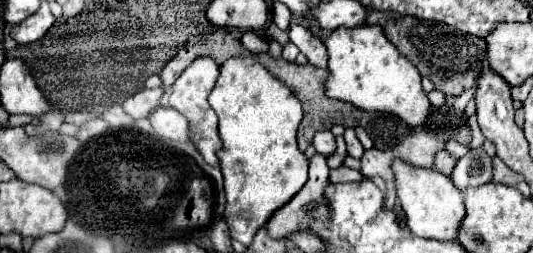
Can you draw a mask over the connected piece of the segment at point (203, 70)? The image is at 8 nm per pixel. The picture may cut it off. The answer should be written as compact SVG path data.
M198 57L176 79L176 83L172 85L172 93L170 93L170 107L174 107L176 111L180 111L188 119L190 131L192 131L190 133L192 143L200 149L200 153L204 155L204 159L210 165L214 165L214 167L220 165L216 153L222 147L222 139L218 135L218 117L216 117L214 109L208 105L208 95L210 95L214 83L216 83L216 77L218 77L218 65L212 61L212 57Z

